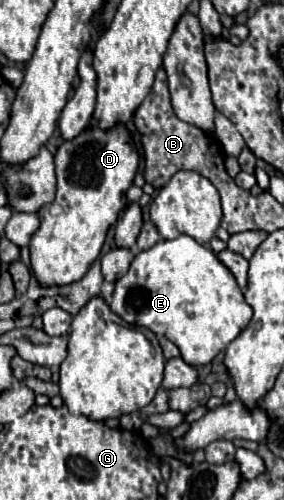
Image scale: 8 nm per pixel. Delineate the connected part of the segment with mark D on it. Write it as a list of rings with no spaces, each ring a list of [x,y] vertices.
[[[117,123],[111,129],[101,129],[97,125],[87,125],[77,137],[71,141],[63,141],[61,147],[55,153],[55,171],[57,171],[57,193],[55,199],[39,209],[41,225],[31,237],[29,249],[31,249],[31,269],[39,283],[45,287],[51,285],[67,285],[73,281],[79,281],[91,263],[101,253],[105,235],[109,227],[117,221],[119,213],[127,205],[127,189],[133,185],[135,173],[139,167],[139,151],[133,145],[131,131]]]

